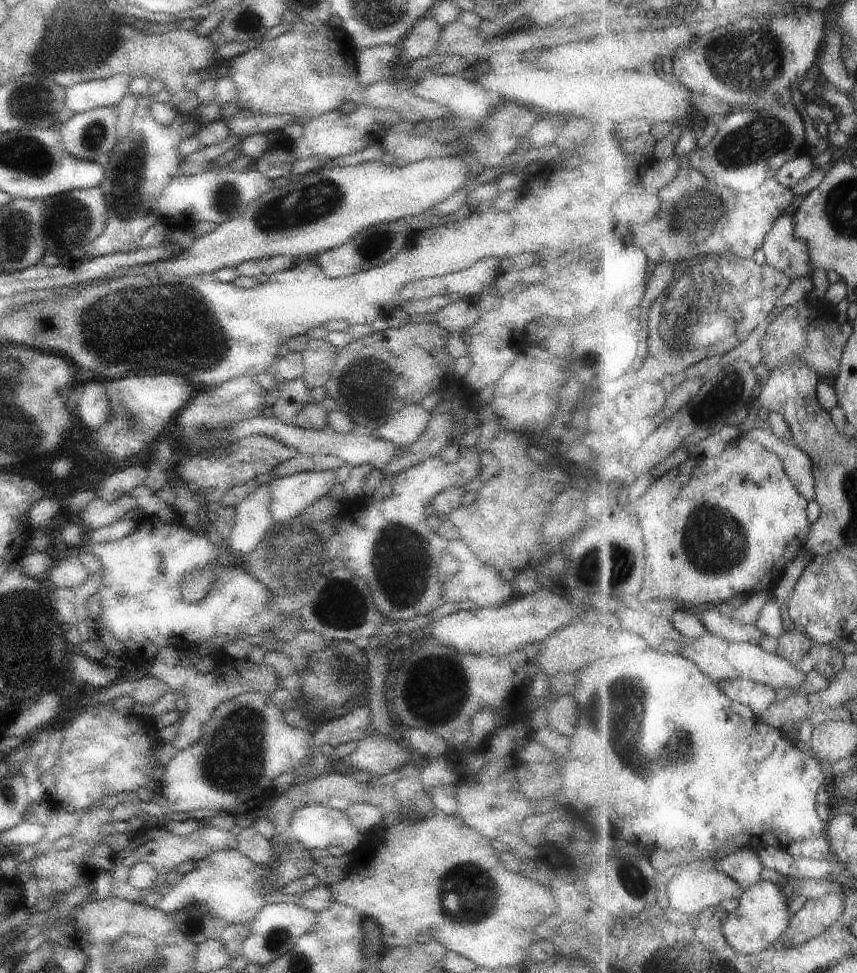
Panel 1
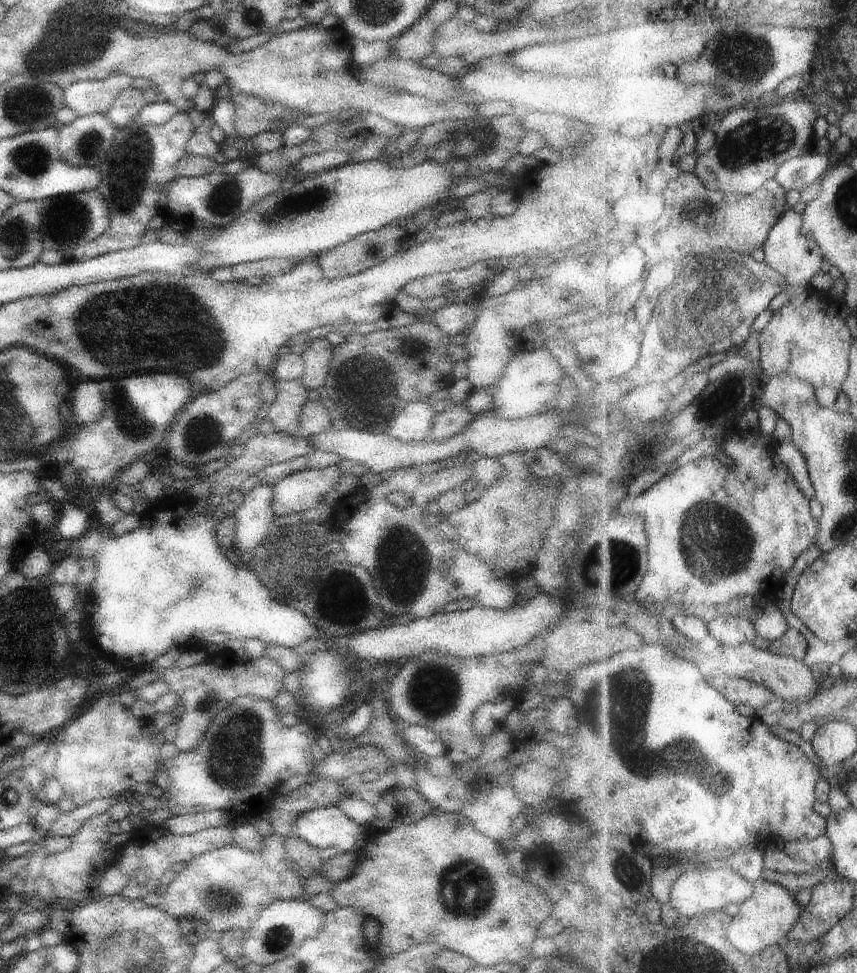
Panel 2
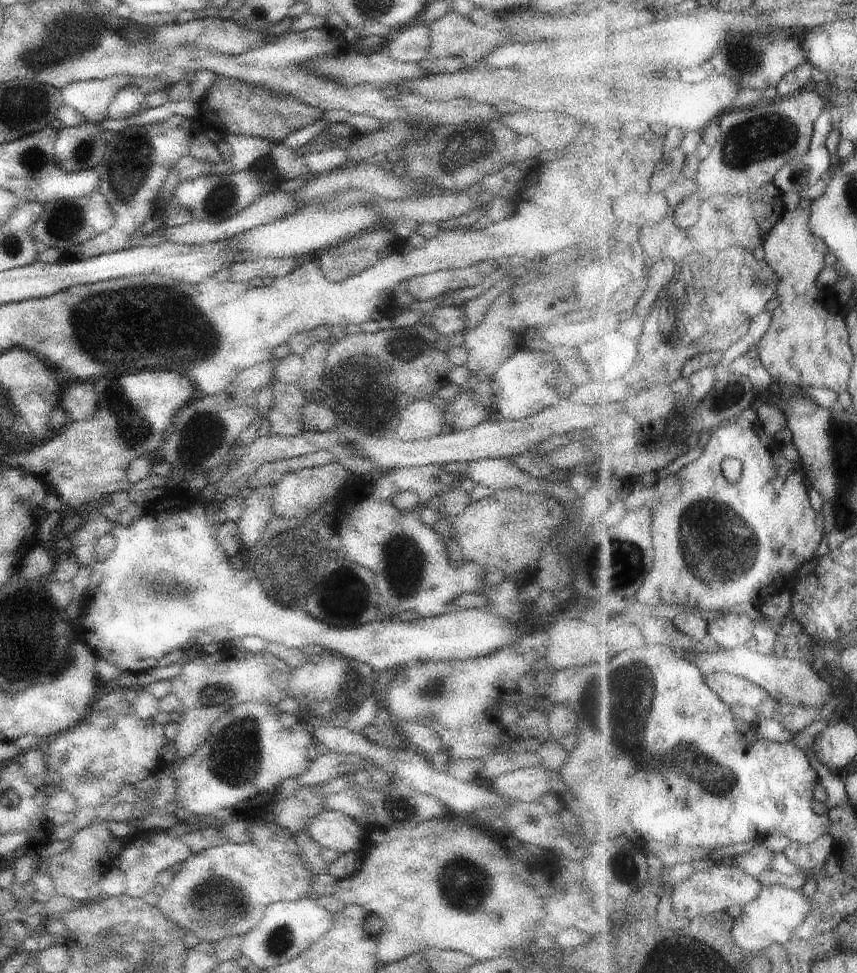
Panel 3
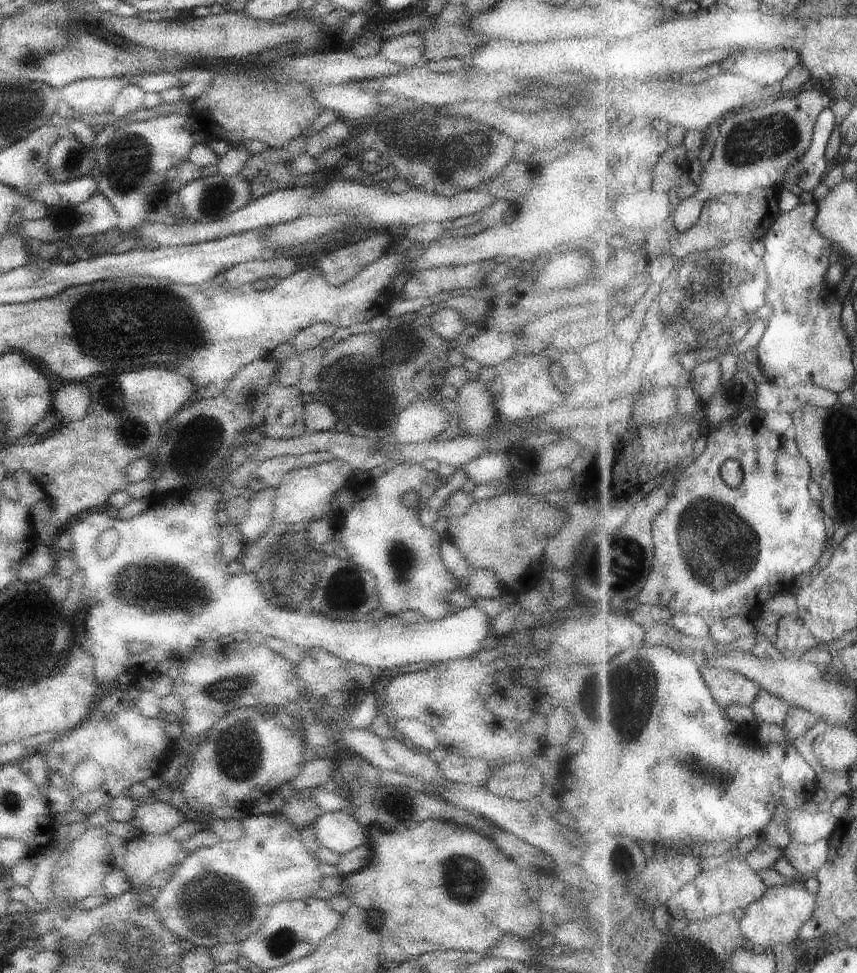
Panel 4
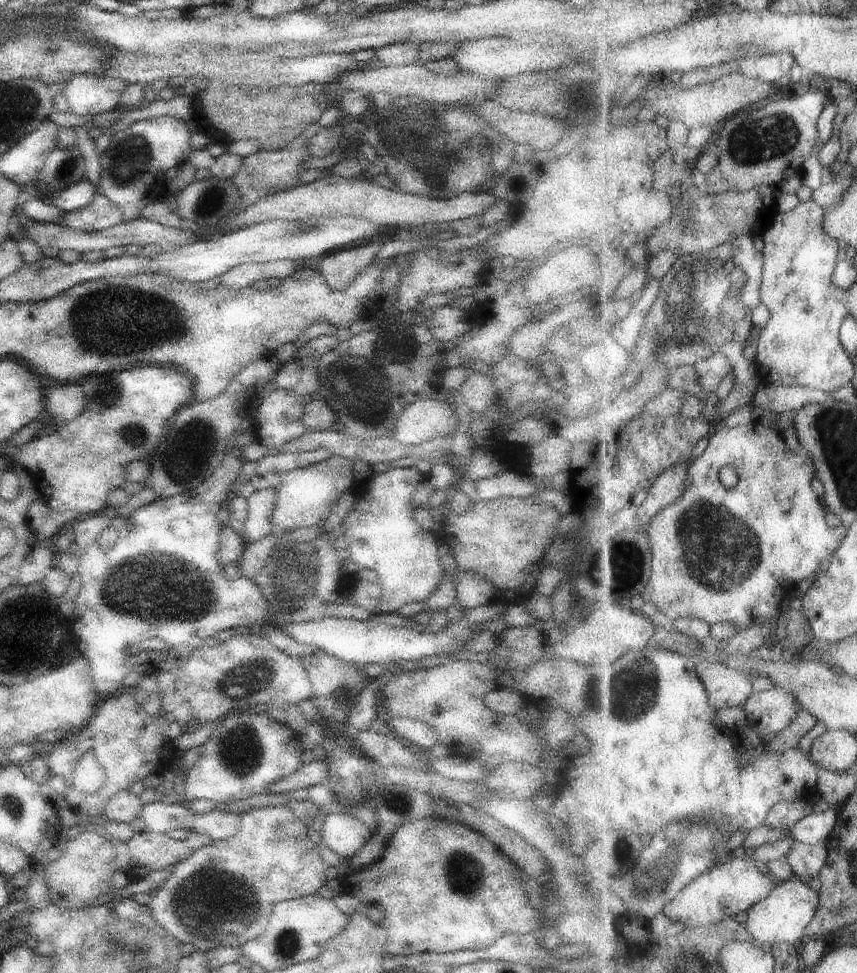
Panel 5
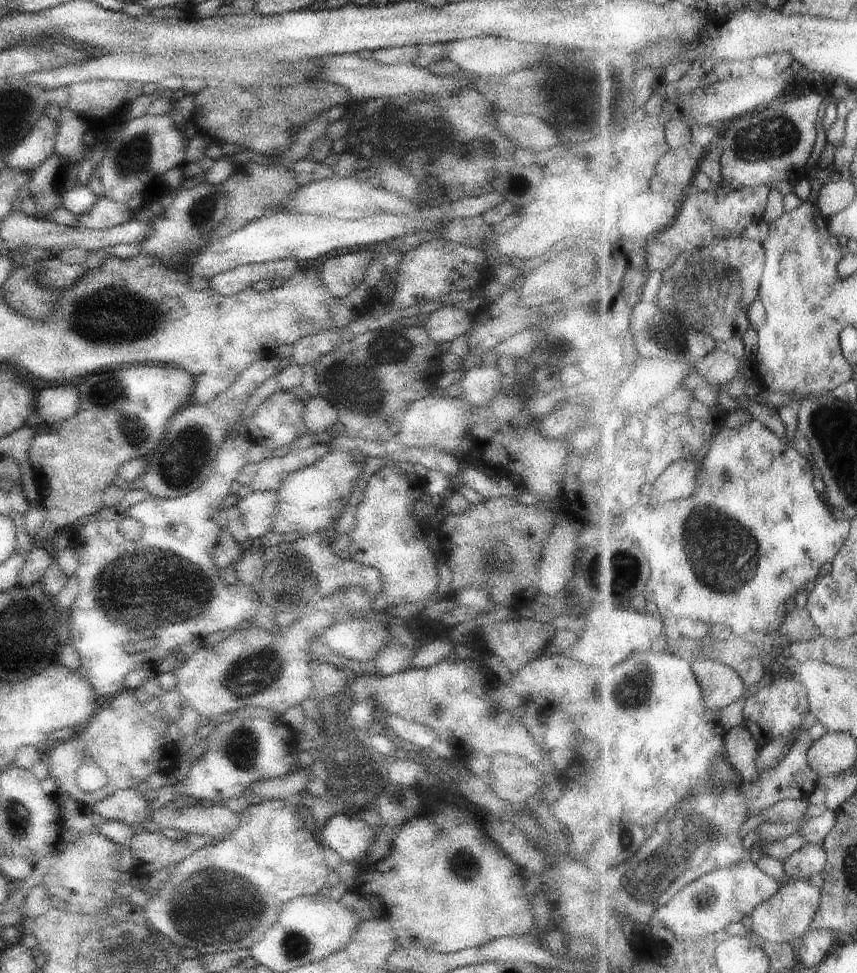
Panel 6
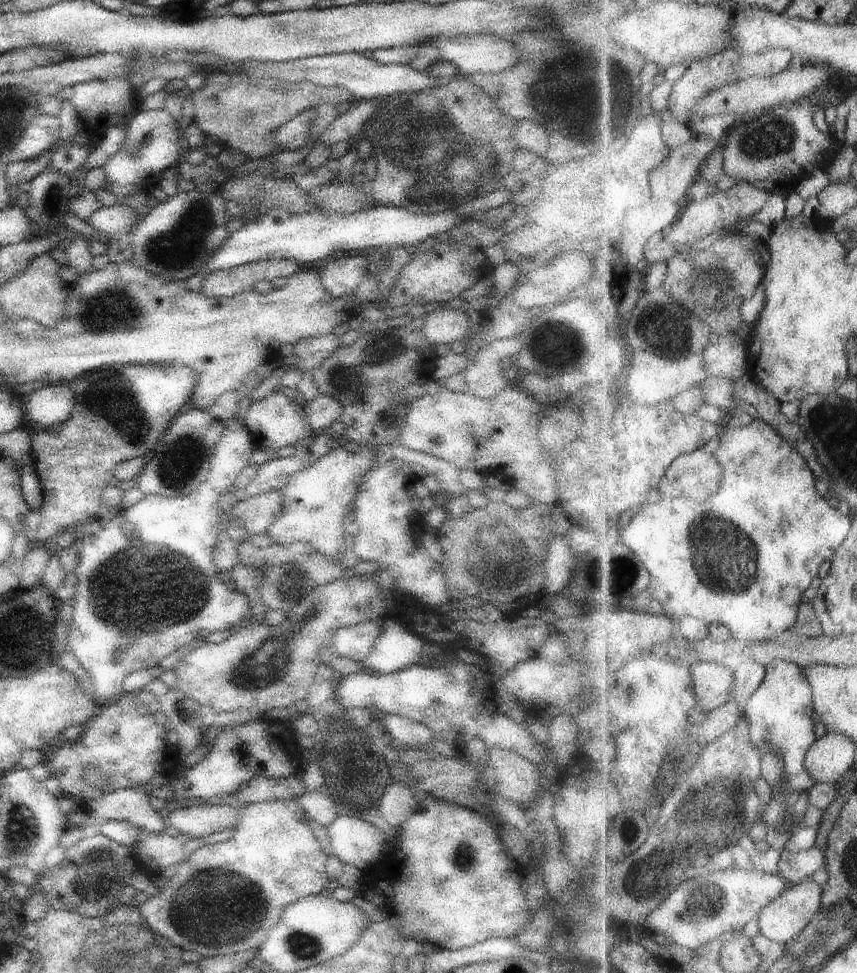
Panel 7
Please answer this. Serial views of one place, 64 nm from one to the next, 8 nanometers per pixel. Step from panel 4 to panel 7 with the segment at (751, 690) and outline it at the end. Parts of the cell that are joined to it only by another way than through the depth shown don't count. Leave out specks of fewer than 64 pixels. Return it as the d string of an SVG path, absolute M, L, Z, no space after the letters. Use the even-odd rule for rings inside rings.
M701 661L693 665L692 679L697 688L696 710L707 714L732 699L736 684L734 670L722 664Z

